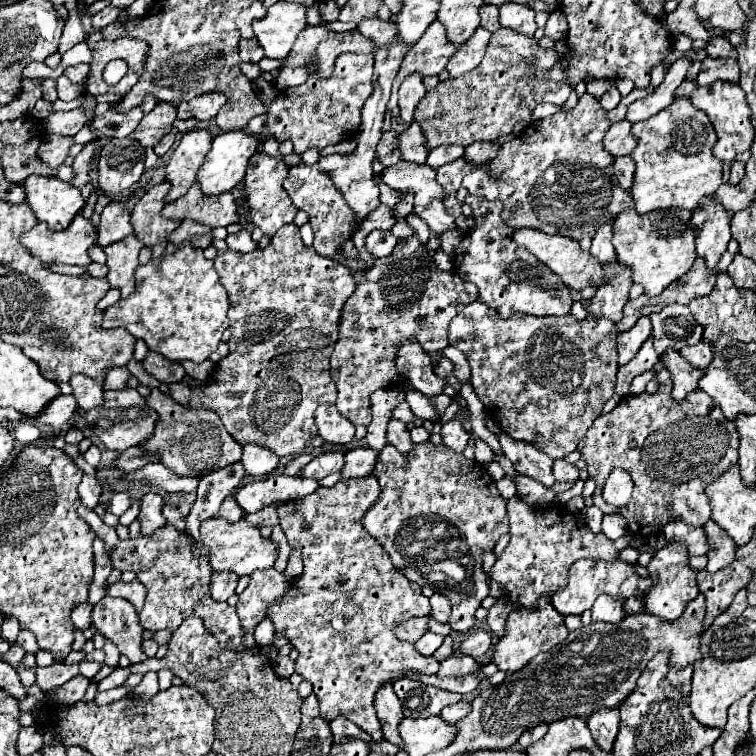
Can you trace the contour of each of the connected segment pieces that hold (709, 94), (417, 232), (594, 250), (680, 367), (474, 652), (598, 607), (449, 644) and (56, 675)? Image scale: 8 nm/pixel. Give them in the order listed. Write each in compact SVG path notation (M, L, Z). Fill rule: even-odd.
M715 81L711 87L697 87L691 93L691 101L697 109L707 113L709 121L715 127L717 133L717 143L713 147L713 155L719 161L735 161L735 157L743 151L751 149L751 141L755 137L755 129L749 123L751 109L745 101L745 91L739 85L731 85L725 81Z
M407 215L405 217L405 221L413 227L413 235L415 237L419 237L419 241L423 241L423 243L427 243L429 241L429 237L431 237L431 231L429 231L429 227L417 217L417 215Z
M607 223L603 227L599 227L599 231L593 237L593 245L591 245L591 257L595 257L599 263L603 265L611 265L615 263L615 249L611 245L611 237L613 237L613 225Z
M671 349L661 355L661 361L663 361L665 369L671 373L671 381L673 381L671 397L675 401L683 401L689 391L697 389L697 381L703 375L701 369L691 367L677 351L671 351Z
M475 627L475 629L471 629L471 633L467 633L465 641L461 641L459 653L479 659L481 655L485 655L489 651L489 647L491 647L491 633L485 631L483 627Z
M599 595L597 601L591 607L591 617L593 617L593 621L619 623L625 617L623 599L615 599L615 597L609 597L609 595Z
M445 635L443 645L433 653L433 657L435 657L437 661L443 661L443 659L447 659L451 653L453 653L453 637L451 637L451 635Z
M51 663L49 667L35 667L35 673L37 673L37 685L43 689L43 691L49 691L53 687L59 687L63 683L67 683L69 679L73 679L79 669L77 665L65 665L65 663Z

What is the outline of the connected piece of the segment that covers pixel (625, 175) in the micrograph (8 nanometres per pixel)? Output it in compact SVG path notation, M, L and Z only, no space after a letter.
M615 157L613 169L615 169L615 177L619 179L619 185L623 189L629 189L635 173L635 161L631 157Z

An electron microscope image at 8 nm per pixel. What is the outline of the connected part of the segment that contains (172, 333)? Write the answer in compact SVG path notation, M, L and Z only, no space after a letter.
M191 241L179 245L167 243L159 259L137 267L135 281L137 287L127 299L103 311L103 325L107 329L127 329L133 337L143 339L151 351L169 361L191 359L193 363L203 363L217 349L223 331L229 327L229 297L213 261L203 255L203 249L193 247Z

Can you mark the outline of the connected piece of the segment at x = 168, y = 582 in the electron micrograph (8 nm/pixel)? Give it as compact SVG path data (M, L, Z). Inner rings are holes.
M79 501L77 509L79 517L95 531L95 535L105 543L107 555L111 559L113 569L124 571L135 571L137 579L145 585L147 590L147 599L145 607L153 609L143 609L139 613L141 625L149 631L175 631L183 619L187 617L199 617L203 619L205 629L219 641L219 645L231 649L231 651L251 651L255 657L277 657L277 649L273 645L267 647L253 647L247 649L243 645L243 627L241 621L235 613L235 607L229 607L227 603L217 603L209 595L209 583L211 583L211 567L207 563L207 553L203 553L199 559L191 553L191 541L187 539L184 532L180 532L174 527L166 526L158 529L149 537L140 535L136 539L121 540L117 537L115 529L105 525L101 517L87 509L83 501Z

